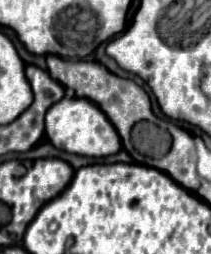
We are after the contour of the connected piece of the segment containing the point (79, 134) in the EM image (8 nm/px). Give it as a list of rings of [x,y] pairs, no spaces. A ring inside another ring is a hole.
[[[63,98],[57,104],[53,104],[53,108],[49,108],[45,116],[45,136],[57,150],[89,158],[103,158],[121,150],[117,130],[111,126],[107,116],[97,108],[97,104],[83,98]]]

